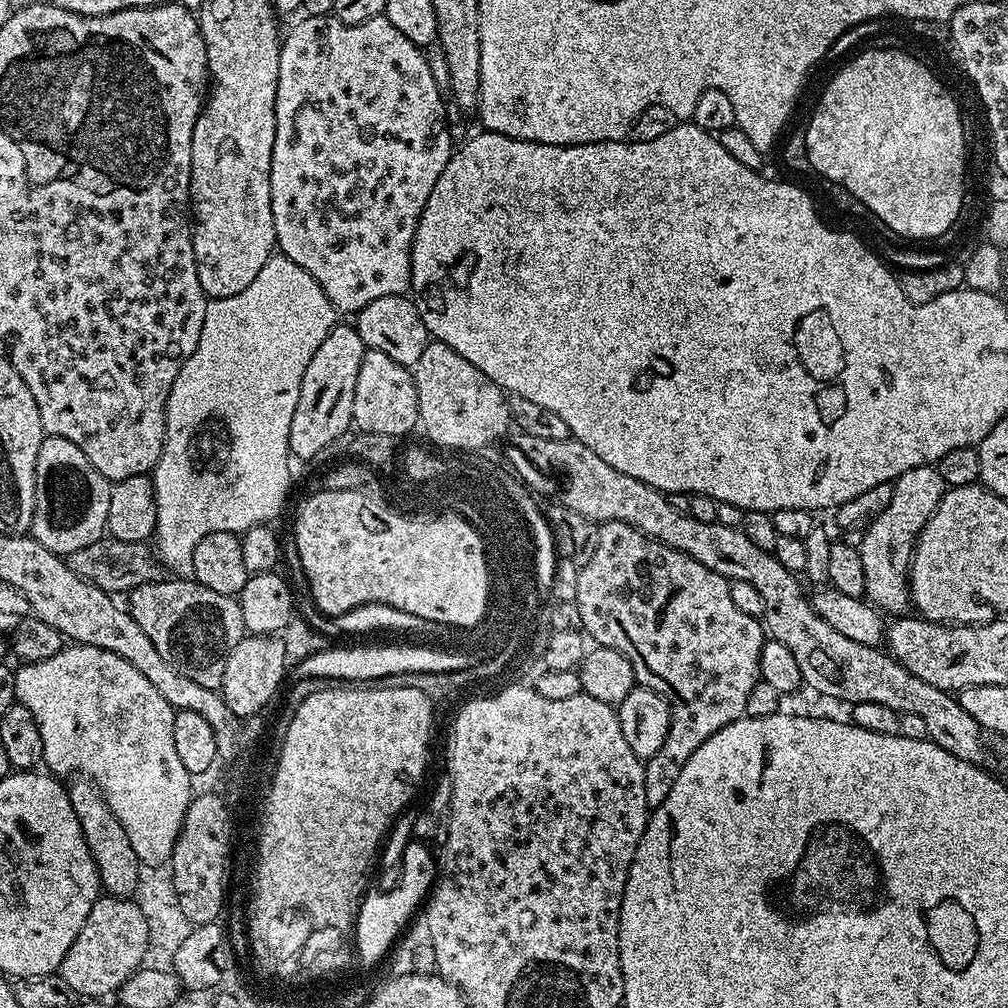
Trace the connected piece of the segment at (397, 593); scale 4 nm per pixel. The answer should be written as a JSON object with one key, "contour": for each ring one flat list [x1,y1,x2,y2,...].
{"contour":[[332,493,322,495,312,500,305,509,299,509,296,520,296,556,300,559,300,568,308,579,310,599,317,608,328,617,347,617,348,612,355,608,363,608,367,603,384,604,391,610,404,610,406,613,419,612,421,616,436,619,441,626,453,624,456,630,461,628,474,628,484,619,489,607,488,584,483,579,483,556,481,556,480,541,477,540,467,524,458,519,442,519,432,521,431,524,412,524,412,521,400,520,392,516,387,509,380,508,373,500,364,499,364,496,352,495,352,493]]}

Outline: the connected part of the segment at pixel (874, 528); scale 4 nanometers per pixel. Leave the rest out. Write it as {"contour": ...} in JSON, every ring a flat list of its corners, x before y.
{"contour":[[925,466,914,470,906,470,906,474,899,476,892,484,890,506,886,506,886,510,882,510,882,514,878,514,863,529,864,537,861,540,859,550,862,558,862,574,866,578,864,596,875,604,881,613,896,612,892,614,904,614,909,611,910,585,908,583,908,573,912,562,912,549,916,547,916,540,920,537,920,532,926,526,928,519,934,514,934,510,941,498,944,497,945,491,944,479,936,473,935,467]]}

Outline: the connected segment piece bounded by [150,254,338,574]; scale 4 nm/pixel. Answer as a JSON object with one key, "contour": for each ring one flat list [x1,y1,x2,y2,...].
{"contour":[[273,254,258,270,258,278,246,286,238,294,230,298,209,299,206,306,206,318,202,326,202,338,198,338,198,346,190,358,182,366,178,378,174,378,174,386,168,399,166,416,166,434,164,435,164,449,158,458,155,468,150,473,150,479,156,495,156,531,154,533,154,548,158,553,159,561,163,565,172,566,176,574,188,574,192,571,192,551,206,534,215,532,234,532,243,534,255,524,268,524,284,508,288,500,288,487,292,484,292,468,288,465,290,453,288,451,288,439,290,438,290,421,294,418,294,406,298,406,298,390,302,386,302,374,306,374,306,366,310,366,310,358,314,358,314,350,322,346,326,334,336,327,338,313,336,307,326,298,322,286,310,278,298,262,294,262,283,254]]}

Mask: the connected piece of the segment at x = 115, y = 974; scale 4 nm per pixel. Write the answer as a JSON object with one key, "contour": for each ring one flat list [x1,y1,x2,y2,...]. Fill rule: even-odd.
{"contour":[[101,895,94,902,90,914,86,914,86,926,78,930,78,938,74,938,74,946,70,946,60,964,59,975,74,990,77,997,108,996,119,993,122,982,130,978,145,963,144,955,150,952,150,933,147,919,142,914,140,905,135,899,122,896]]}

